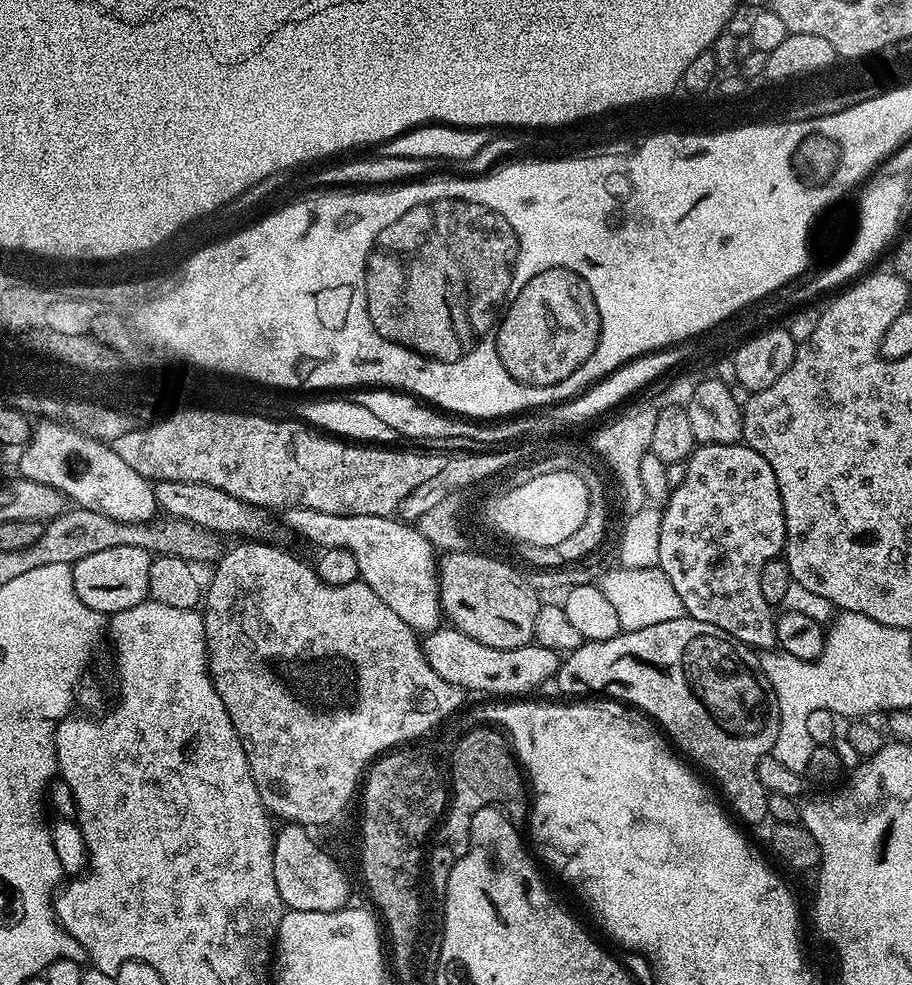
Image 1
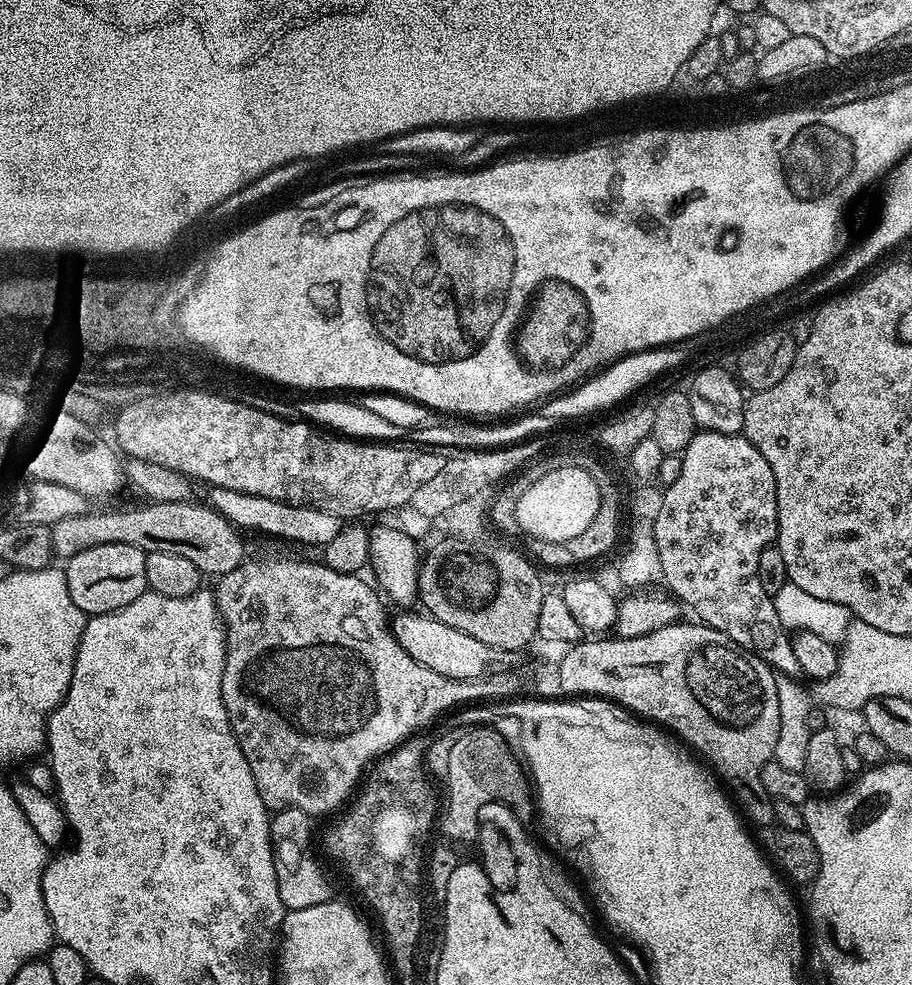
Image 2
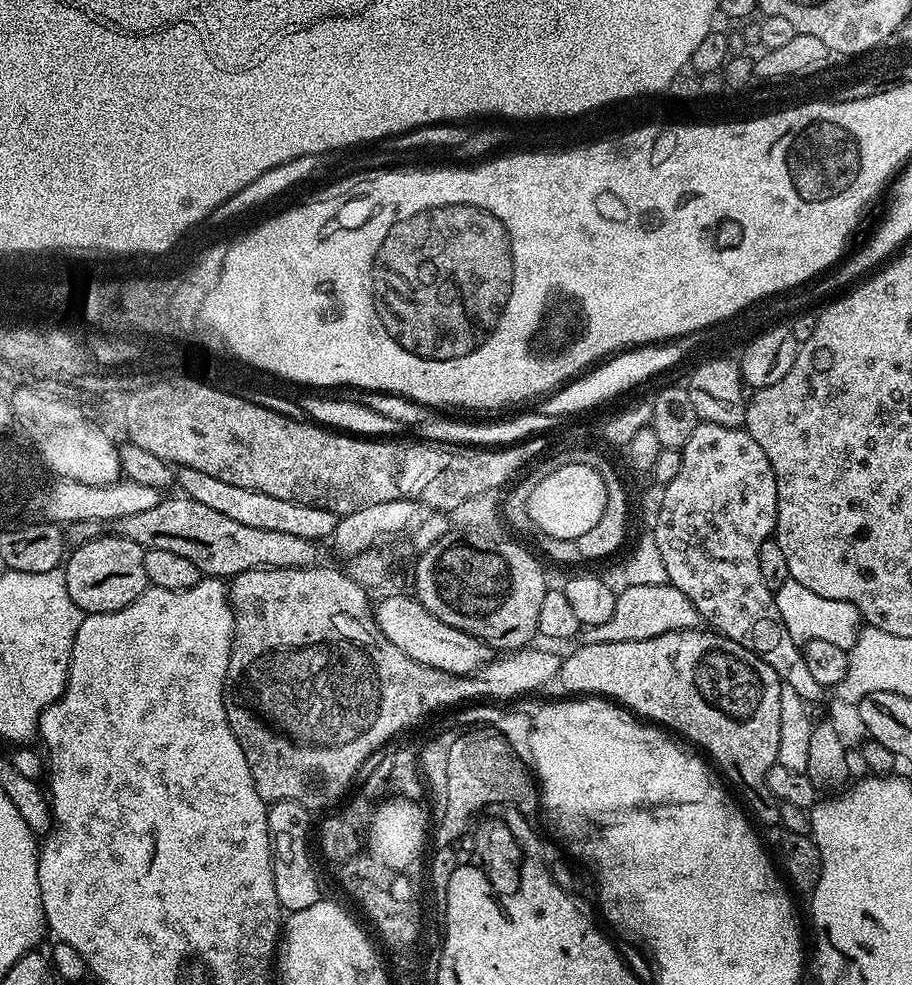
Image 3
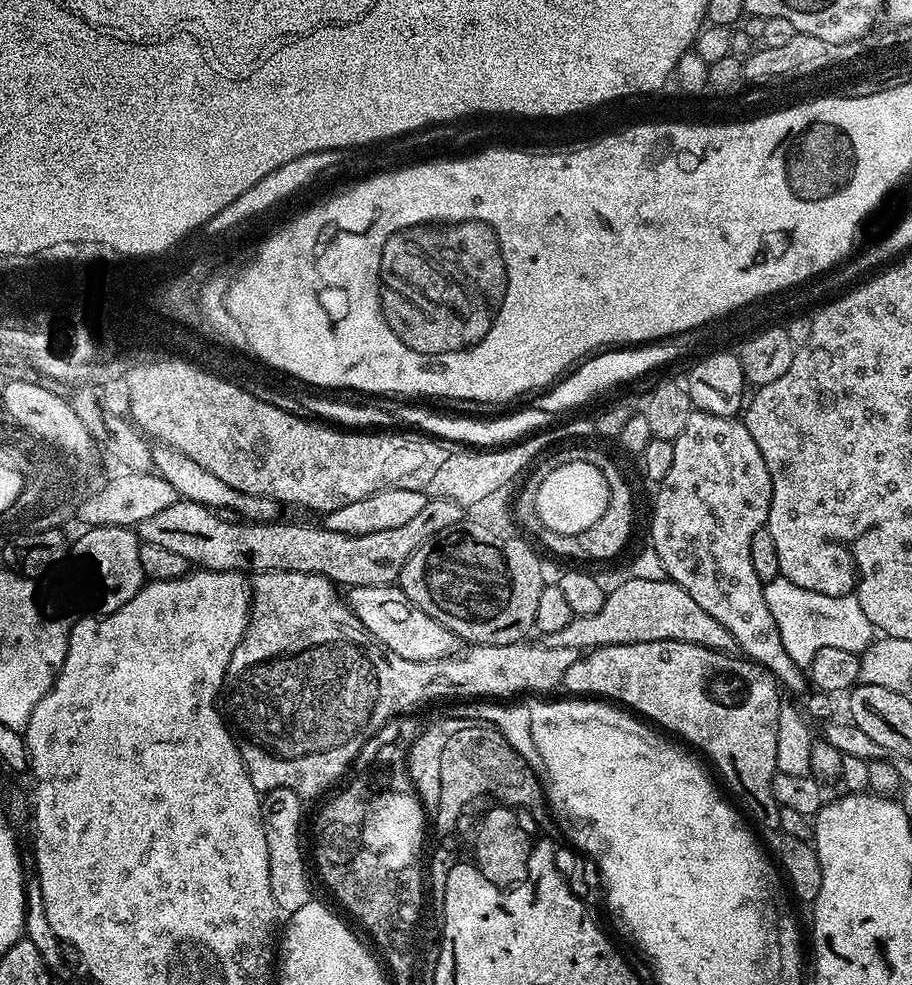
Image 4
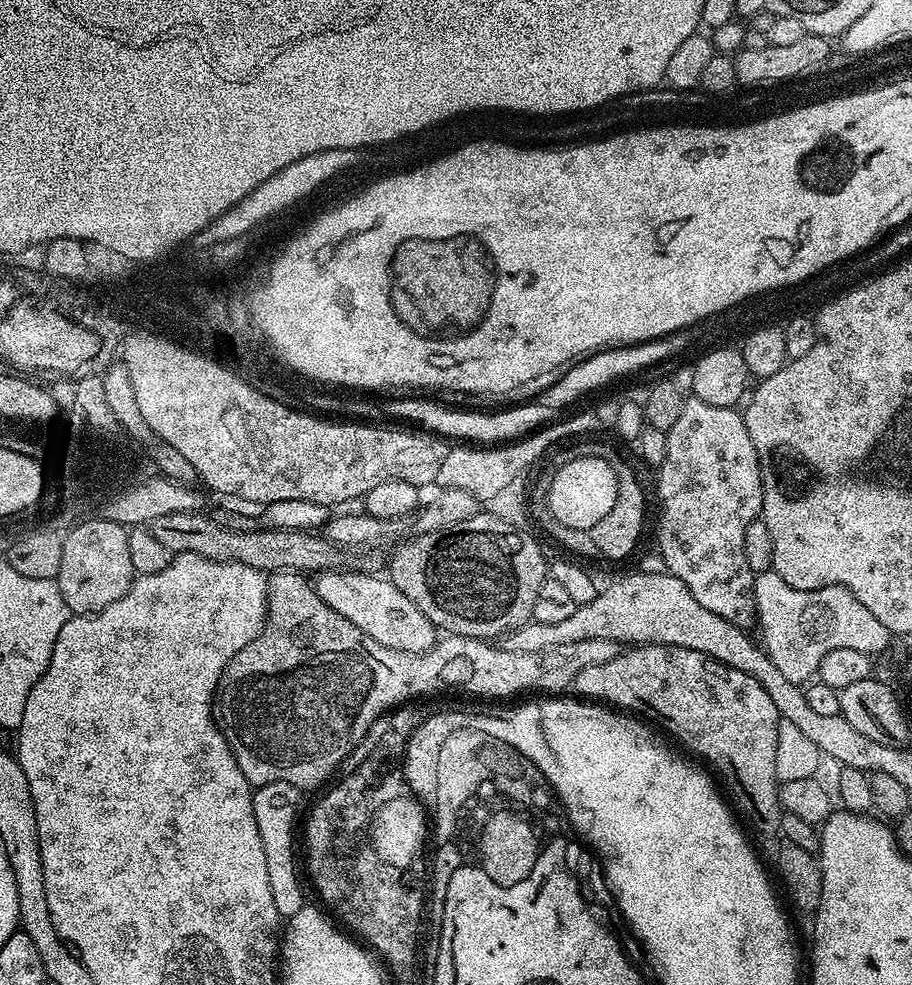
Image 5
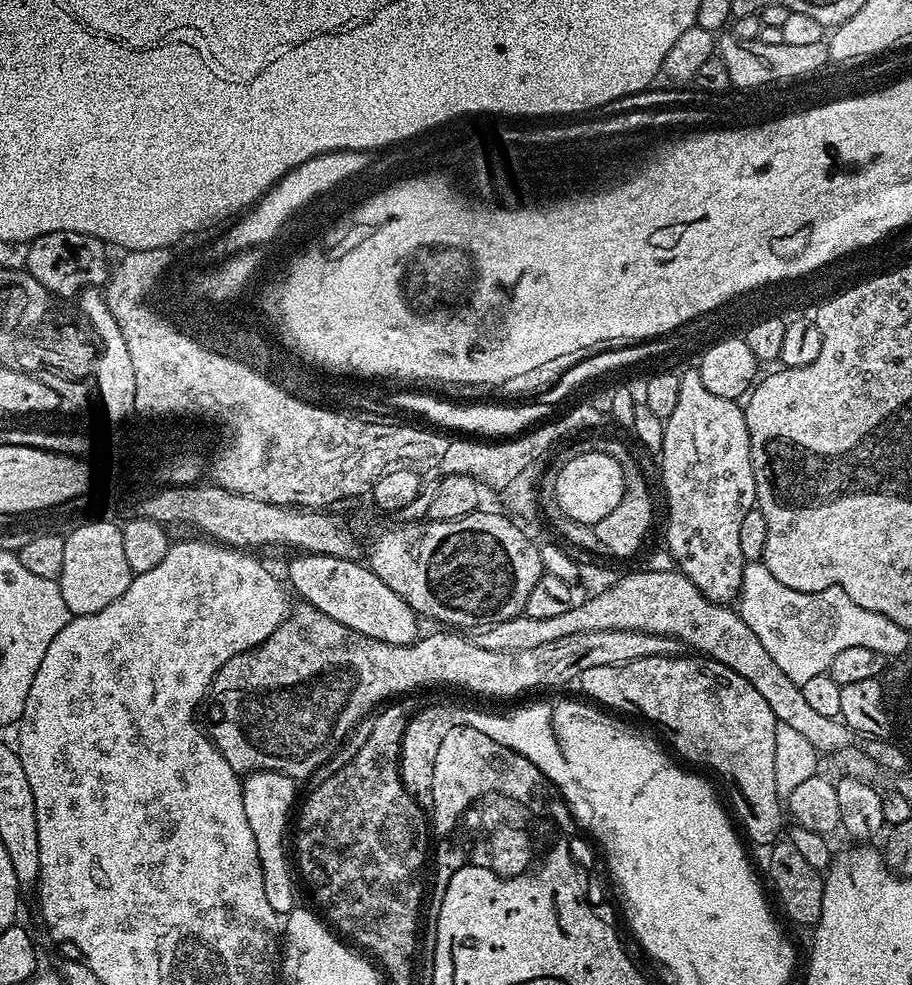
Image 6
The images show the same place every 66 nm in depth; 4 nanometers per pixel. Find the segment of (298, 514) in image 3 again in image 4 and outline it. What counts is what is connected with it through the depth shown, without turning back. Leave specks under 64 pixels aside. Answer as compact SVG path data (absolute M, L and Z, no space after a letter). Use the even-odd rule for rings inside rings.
M153 443L151 447L152 467L156 475L166 478L166 482L170 482L170 486L174 486L179 499L198 502L213 510L227 510L248 522L272 522L277 519L277 501L265 496L242 494L238 490L226 486L226 482L222 482L222 478L210 474L210 470L202 470L202 466L198 466L198 462L194 462L194 458L182 454L182 450L174 450L172 446L157 443ZM224 508L229 508L229 510Z

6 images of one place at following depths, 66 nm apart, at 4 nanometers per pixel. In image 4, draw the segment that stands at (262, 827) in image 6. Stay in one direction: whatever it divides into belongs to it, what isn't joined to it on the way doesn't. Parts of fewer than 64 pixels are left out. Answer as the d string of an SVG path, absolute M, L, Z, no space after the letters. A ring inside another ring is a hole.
M279 788L273 792L265 792L262 796L266 850L270 858L270 894L274 894L277 909L284 914L302 910L302 906L306 906L306 902L314 899L312 884L308 881L308 868L304 865L304 848L300 845L300 823L304 820L304 807L306 807L305 801L298 794L294 794L294 790Z

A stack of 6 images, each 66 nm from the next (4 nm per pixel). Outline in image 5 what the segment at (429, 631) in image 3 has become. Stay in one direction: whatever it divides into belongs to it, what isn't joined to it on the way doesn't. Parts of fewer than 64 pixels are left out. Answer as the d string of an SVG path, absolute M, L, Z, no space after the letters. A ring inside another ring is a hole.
M329 570L319 573L314 583L318 598L330 606L330 610L338 610L346 622L354 622L358 630L362 630L374 642L382 646L390 646L390 650L402 650L410 654L418 654L430 650L436 645L438 629L429 622L426 614L392 585L391 579L380 576L367 576L364 572L340 572Z

